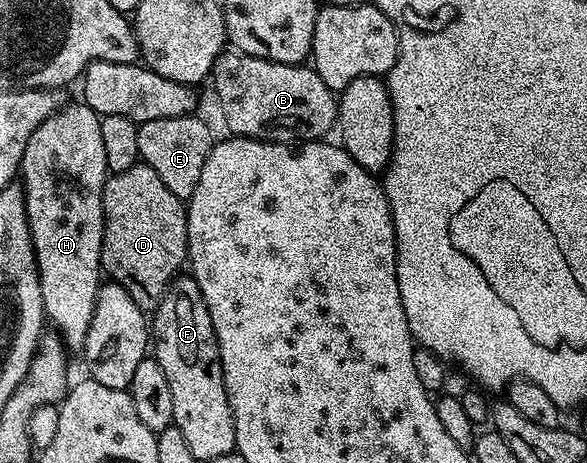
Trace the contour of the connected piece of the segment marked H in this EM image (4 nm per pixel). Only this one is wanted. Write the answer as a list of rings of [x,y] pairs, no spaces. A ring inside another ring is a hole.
[[[65,103],[50,118],[46,118],[46,122],[42,122],[34,134],[30,134],[30,142],[26,142],[18,173],[24,189],[26,218],[36,255],[36,269],[40,275],[44,315],[47,323],[56,327],[53,328],[55,335],[63,340],[68,350],[83,349],[102,283],[100,259],[104,237],[104,183],[110,173],[106,150],[102,146],[100,117],[89,104]]]

